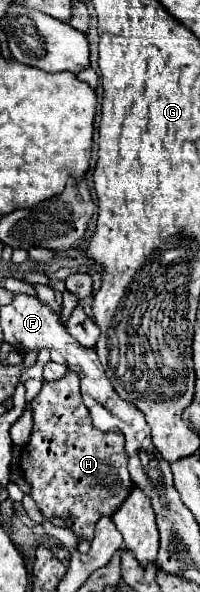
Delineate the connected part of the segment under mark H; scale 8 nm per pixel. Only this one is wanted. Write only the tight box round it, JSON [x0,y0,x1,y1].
[21,373,133,539]

